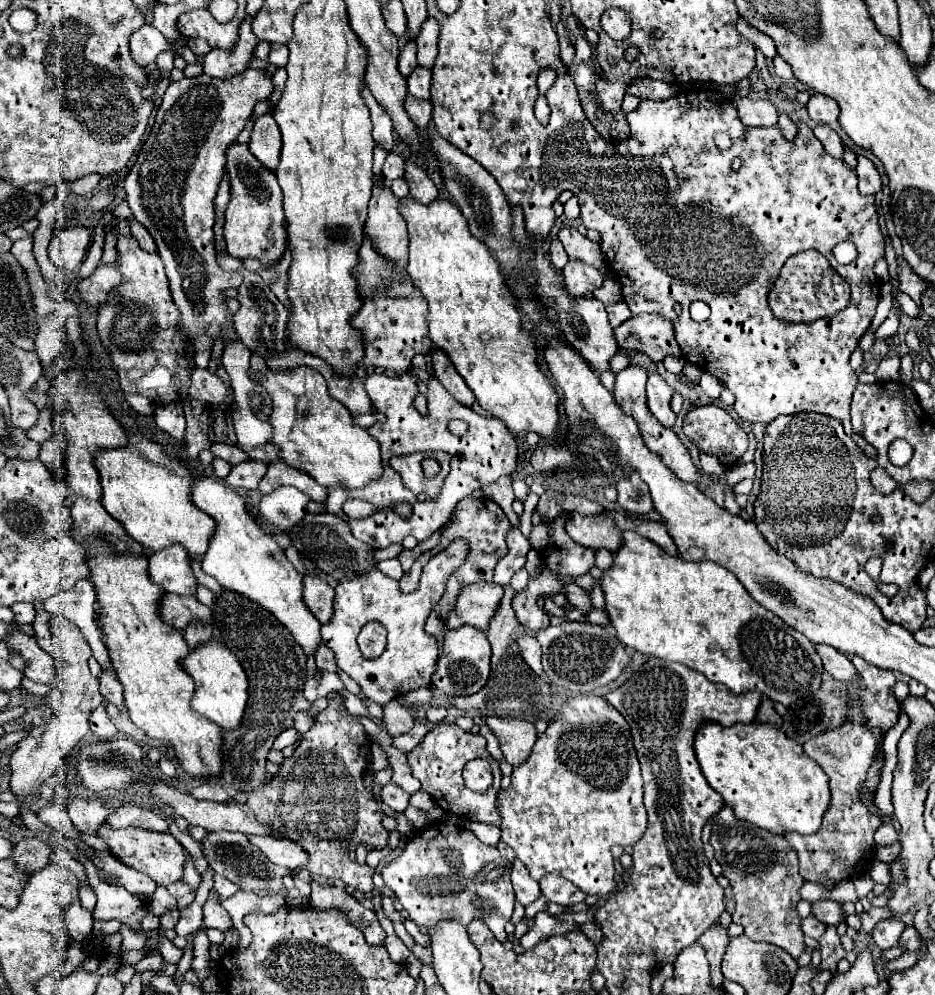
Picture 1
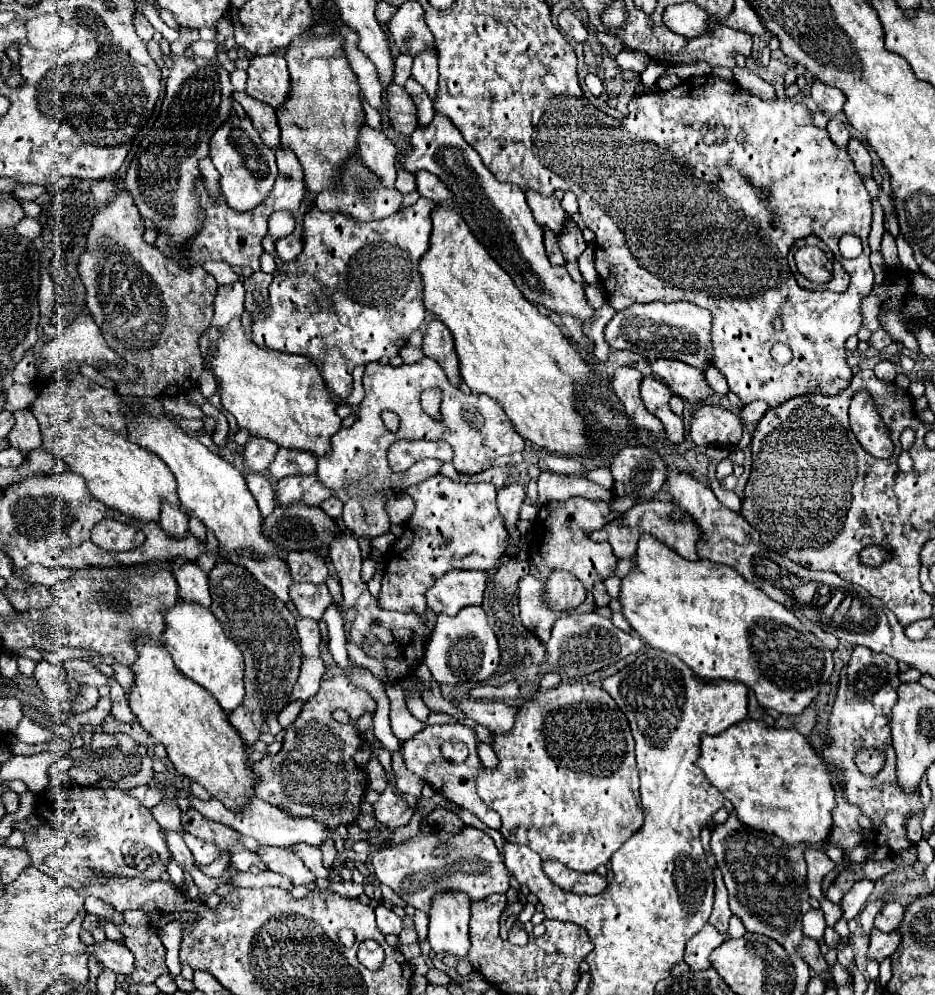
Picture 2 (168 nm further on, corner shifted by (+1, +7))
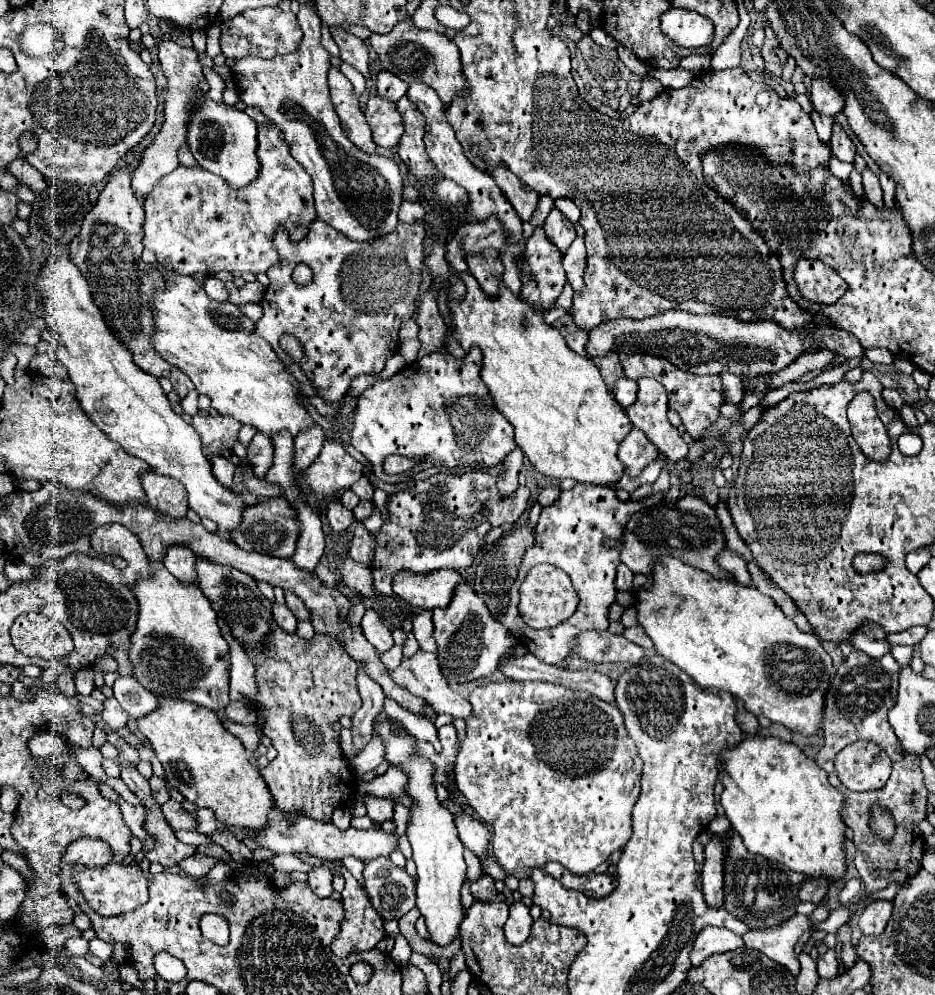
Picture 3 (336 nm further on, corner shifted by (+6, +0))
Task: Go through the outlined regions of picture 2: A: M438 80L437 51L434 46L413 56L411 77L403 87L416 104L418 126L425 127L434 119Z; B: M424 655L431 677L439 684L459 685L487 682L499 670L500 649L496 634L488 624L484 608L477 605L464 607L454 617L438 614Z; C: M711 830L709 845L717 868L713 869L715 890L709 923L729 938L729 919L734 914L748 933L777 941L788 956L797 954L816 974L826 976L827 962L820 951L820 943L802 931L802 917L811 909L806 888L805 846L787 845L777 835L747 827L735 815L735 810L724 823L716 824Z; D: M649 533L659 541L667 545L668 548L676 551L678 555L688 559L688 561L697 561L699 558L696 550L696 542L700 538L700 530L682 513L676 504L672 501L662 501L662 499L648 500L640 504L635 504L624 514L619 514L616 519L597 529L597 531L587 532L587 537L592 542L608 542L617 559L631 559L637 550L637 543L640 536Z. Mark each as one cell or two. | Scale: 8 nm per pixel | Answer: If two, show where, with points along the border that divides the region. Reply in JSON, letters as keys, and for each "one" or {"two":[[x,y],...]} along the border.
{"A":{"two":[[411,75],[423,88],[433,100]]},"B":"one","C":{"two":[[717,868],[721,872],[728,893],[728,905],[732,914]]},"D":"one"}

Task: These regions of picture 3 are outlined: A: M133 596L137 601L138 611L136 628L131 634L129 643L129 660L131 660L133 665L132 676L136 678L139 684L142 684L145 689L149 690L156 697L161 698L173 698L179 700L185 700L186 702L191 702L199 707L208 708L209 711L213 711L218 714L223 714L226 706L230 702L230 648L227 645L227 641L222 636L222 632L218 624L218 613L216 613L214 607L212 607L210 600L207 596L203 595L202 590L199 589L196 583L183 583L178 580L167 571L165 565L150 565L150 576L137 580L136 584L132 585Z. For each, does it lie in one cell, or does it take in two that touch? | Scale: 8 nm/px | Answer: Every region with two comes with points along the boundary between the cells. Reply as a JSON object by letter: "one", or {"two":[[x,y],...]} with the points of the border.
{"A":"one"}

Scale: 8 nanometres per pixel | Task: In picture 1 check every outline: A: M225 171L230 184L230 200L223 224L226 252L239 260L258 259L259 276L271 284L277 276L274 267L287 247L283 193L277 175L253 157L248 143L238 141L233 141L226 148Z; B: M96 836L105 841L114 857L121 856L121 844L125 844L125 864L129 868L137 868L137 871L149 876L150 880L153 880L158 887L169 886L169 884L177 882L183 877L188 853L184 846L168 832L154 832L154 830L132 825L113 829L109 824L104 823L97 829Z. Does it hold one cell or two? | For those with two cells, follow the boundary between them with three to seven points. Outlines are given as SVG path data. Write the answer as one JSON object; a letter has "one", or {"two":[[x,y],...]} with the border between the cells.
{"A":"one","B":"one"}

